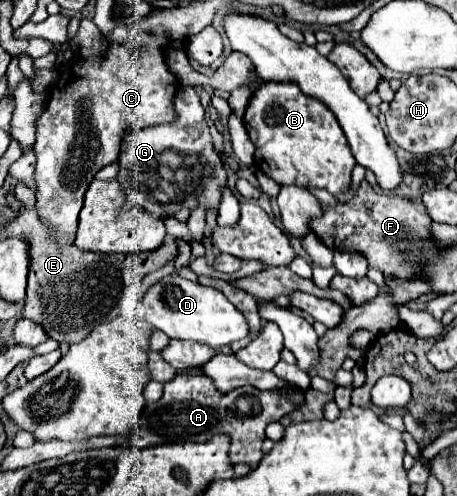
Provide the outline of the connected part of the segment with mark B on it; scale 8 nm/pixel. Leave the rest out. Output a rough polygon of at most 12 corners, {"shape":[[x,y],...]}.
{"shape":[[261,84],[243,116],[279,186],[339,196],[357,162],[333,112]]}

